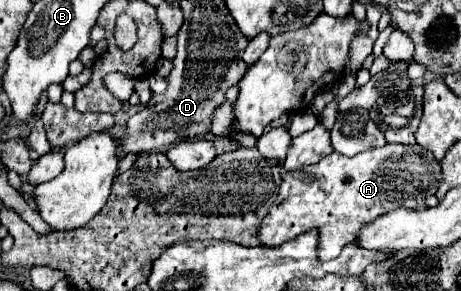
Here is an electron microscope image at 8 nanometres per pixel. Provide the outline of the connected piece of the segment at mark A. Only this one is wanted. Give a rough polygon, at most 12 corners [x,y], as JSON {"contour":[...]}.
{"contour":[[419,144],[285,172],[263,246],[317,228],[333,260],[363,226],[421,210],[441,162]]}

